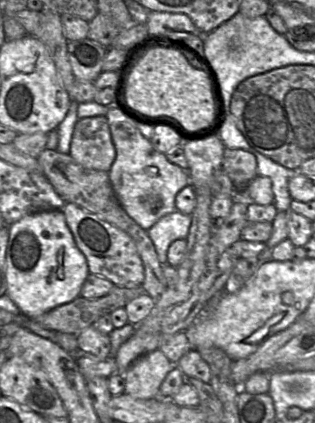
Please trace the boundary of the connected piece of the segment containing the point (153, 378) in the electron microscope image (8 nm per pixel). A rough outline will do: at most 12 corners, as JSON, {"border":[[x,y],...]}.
{"border":[[158,349],[124,372],[124,394],[158,397],[174,366]]}

